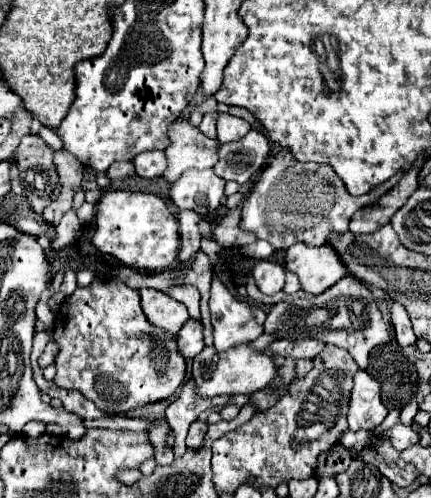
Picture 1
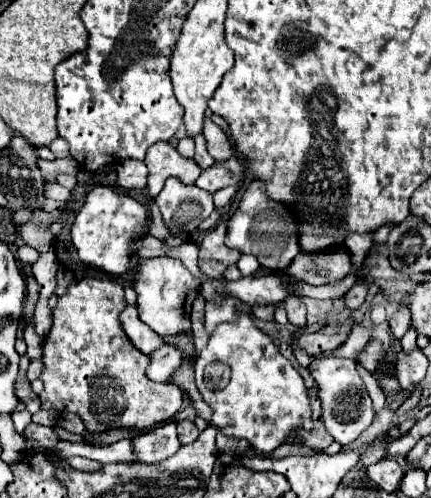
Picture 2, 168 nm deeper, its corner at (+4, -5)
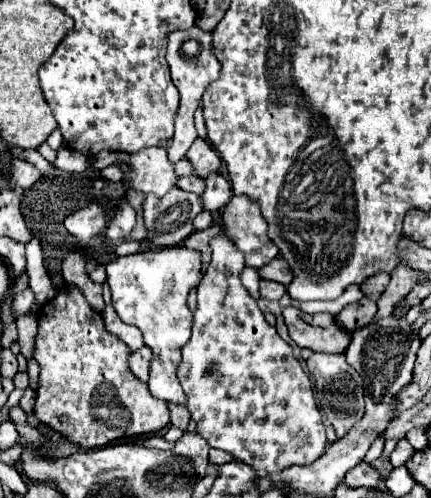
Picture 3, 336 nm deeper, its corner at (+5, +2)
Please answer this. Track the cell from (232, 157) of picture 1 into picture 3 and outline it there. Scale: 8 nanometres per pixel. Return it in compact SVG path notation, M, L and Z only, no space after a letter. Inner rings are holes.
M182 176L176 180L176 188L182 188L186 192L194 192L194 194L202 194L204 192L204 180L198 180L196 176Z

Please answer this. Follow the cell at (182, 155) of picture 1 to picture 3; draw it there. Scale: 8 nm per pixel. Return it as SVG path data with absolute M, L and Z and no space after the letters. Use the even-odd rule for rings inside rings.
M160 146L142 148L130 156L130 170L124 174L122 182L126 190L136 190L140 194L164 196L178 180L174 166L166 156L166 150Z

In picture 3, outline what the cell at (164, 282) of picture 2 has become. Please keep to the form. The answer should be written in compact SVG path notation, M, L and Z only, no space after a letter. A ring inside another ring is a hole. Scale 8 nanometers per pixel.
M186 246L138 252L118 258L106 266L106 282L112 292L112 306L116 314L122 322L140 328L144 344L152 348L148 390L152 396L166 402L186 404L186 396L176 378L176 366L180 360L180 348L192 334L192 312L186 304L186 296L190 288L198 286L200 278L200 252L188 250Z

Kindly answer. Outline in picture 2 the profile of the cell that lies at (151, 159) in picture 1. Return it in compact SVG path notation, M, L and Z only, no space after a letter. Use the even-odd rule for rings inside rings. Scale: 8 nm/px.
M125 159L117 167L117 183L125 189L145 189L147 187L147 165L143 161Z

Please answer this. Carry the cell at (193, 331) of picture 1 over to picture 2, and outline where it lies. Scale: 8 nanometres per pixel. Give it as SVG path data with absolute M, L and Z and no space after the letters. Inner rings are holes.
M163 345L159 351L151 353L151 365L147 367L147 377L153 381L167 381L183 363L183 353L175 345Z

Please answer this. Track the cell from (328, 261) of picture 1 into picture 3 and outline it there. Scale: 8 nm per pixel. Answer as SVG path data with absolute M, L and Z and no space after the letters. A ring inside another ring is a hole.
M294 306L284 308L282 316L290 338L300 348L310 348L312 352L346 352L350 344L352 334L334 316L310 316L304 320L306 316Z

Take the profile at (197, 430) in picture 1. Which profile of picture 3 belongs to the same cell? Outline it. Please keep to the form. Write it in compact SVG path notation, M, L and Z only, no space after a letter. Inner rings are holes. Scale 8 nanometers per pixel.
M168 404L168 410L170 410L170 424L180 428L180 430L186 430L188 422L190 422L190 412L186 410L186 406L182 404Z

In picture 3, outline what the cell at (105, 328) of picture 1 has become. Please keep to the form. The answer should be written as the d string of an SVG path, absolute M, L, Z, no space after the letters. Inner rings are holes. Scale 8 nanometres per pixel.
M66 286L38 312L34 358L40 364L40 386L36 390L36 418L84 450L102 448L120 438L160 432L168 426L166 402L150 396L146 384L130 376L126 368L130 350L124 346L106 332L100 314L90 308L84 294Z

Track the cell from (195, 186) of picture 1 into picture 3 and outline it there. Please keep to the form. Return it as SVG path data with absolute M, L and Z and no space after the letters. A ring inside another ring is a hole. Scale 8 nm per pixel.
M172 188L162 198L146 196L142 210L144 226L148 230L146 240L166 248L182 244L194 232L192 220L202 212L202 202L198 194Z

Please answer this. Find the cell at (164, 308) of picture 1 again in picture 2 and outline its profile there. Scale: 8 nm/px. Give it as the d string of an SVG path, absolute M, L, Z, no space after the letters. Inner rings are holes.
M127 305L127 309L123 311L123 329L127 331L127 337L131 339L131 343L147 355L165 345L165 339L139 319L137 305Z

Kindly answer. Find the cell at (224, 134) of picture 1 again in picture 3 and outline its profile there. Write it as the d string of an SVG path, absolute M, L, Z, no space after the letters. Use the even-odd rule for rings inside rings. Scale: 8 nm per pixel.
M198 138L190 146L190 150L186 152L186 160L192 164L194 176L198 176L198 178L206 178L222 166L222 160L218 158L218 154L214 150L210 150L210 144L202 138Z

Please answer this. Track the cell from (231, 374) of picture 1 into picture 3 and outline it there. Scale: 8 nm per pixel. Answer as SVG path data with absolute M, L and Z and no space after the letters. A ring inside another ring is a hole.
M220 220L222 232L210 240L212 262L198 284L198 304L194 310L192 338L182 346L182 360L176 376L186 394L186 408L196 422L196 434L202 436L212 448L232 454L234 460L242 460L252 466L258 478L268 478L290 464L312 464L326 452L326 428L322 424L320 410L314 400L314 392L296 360L292 346L284 342L276 328L264 320L254 298L240 282L244 270L244 256L226 234L226 226Z

